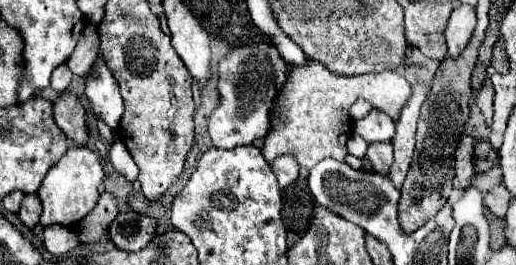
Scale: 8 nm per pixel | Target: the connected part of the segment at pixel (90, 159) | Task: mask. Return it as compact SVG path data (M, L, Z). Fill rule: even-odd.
M74 147L67 150L60 161L48 171L42 187L38 189L38 197L42 201L42 217L40 223L54 225L74 225L82 217L86 217L100 197L99 184L103 180L102 167L97 155L88 147Z

